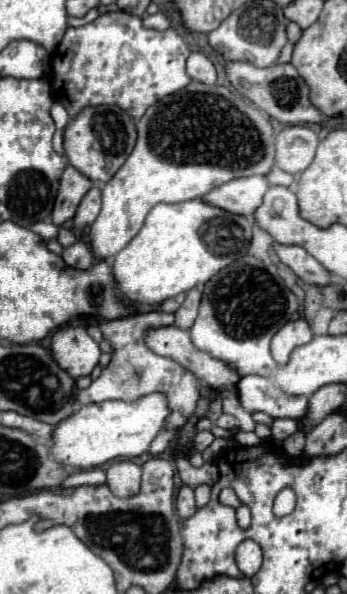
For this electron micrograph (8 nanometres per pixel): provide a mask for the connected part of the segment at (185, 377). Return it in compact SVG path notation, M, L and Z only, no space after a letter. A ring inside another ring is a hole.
M153 310L147 314L135 314L131 318L117 318L117 320L109 320L109 322L99 322L103 338L113 348L111 362L107 364L107 368L101 370L101 374L91 382L89 388L85 388L85 390L73 388L73 398L77 404L93 404L93 402L105 402L105 400L135 402L145 394L153 394L153 392L165 394L171 412L165 420L163 430L151 442L151 448L149 448L151 456L165 452L173 444L173 440L179 436L179 428L187 424L187 420L195 412L197 400L201 396L201 390L197 390L199 380L195 374L185 370L181 364L173 362L171 358L151 352L145 346L145 330L147 328L161 328L161 326L169 326L169 324L173 324L173 314L167 314L161 310Z

